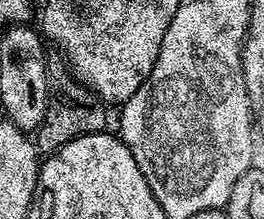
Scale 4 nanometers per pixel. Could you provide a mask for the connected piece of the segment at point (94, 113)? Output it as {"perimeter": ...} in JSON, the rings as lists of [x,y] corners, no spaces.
{"perimeter":[[[49,56],[48,62],[48,106],[39,129],[35,130],[34,140],[41,154],[57,153],[66,143],[78,139],[82,135],[105,132],[104,108],[105,102],[97,97],[93,90],[81,83],[70,72],[63,56]]]}

